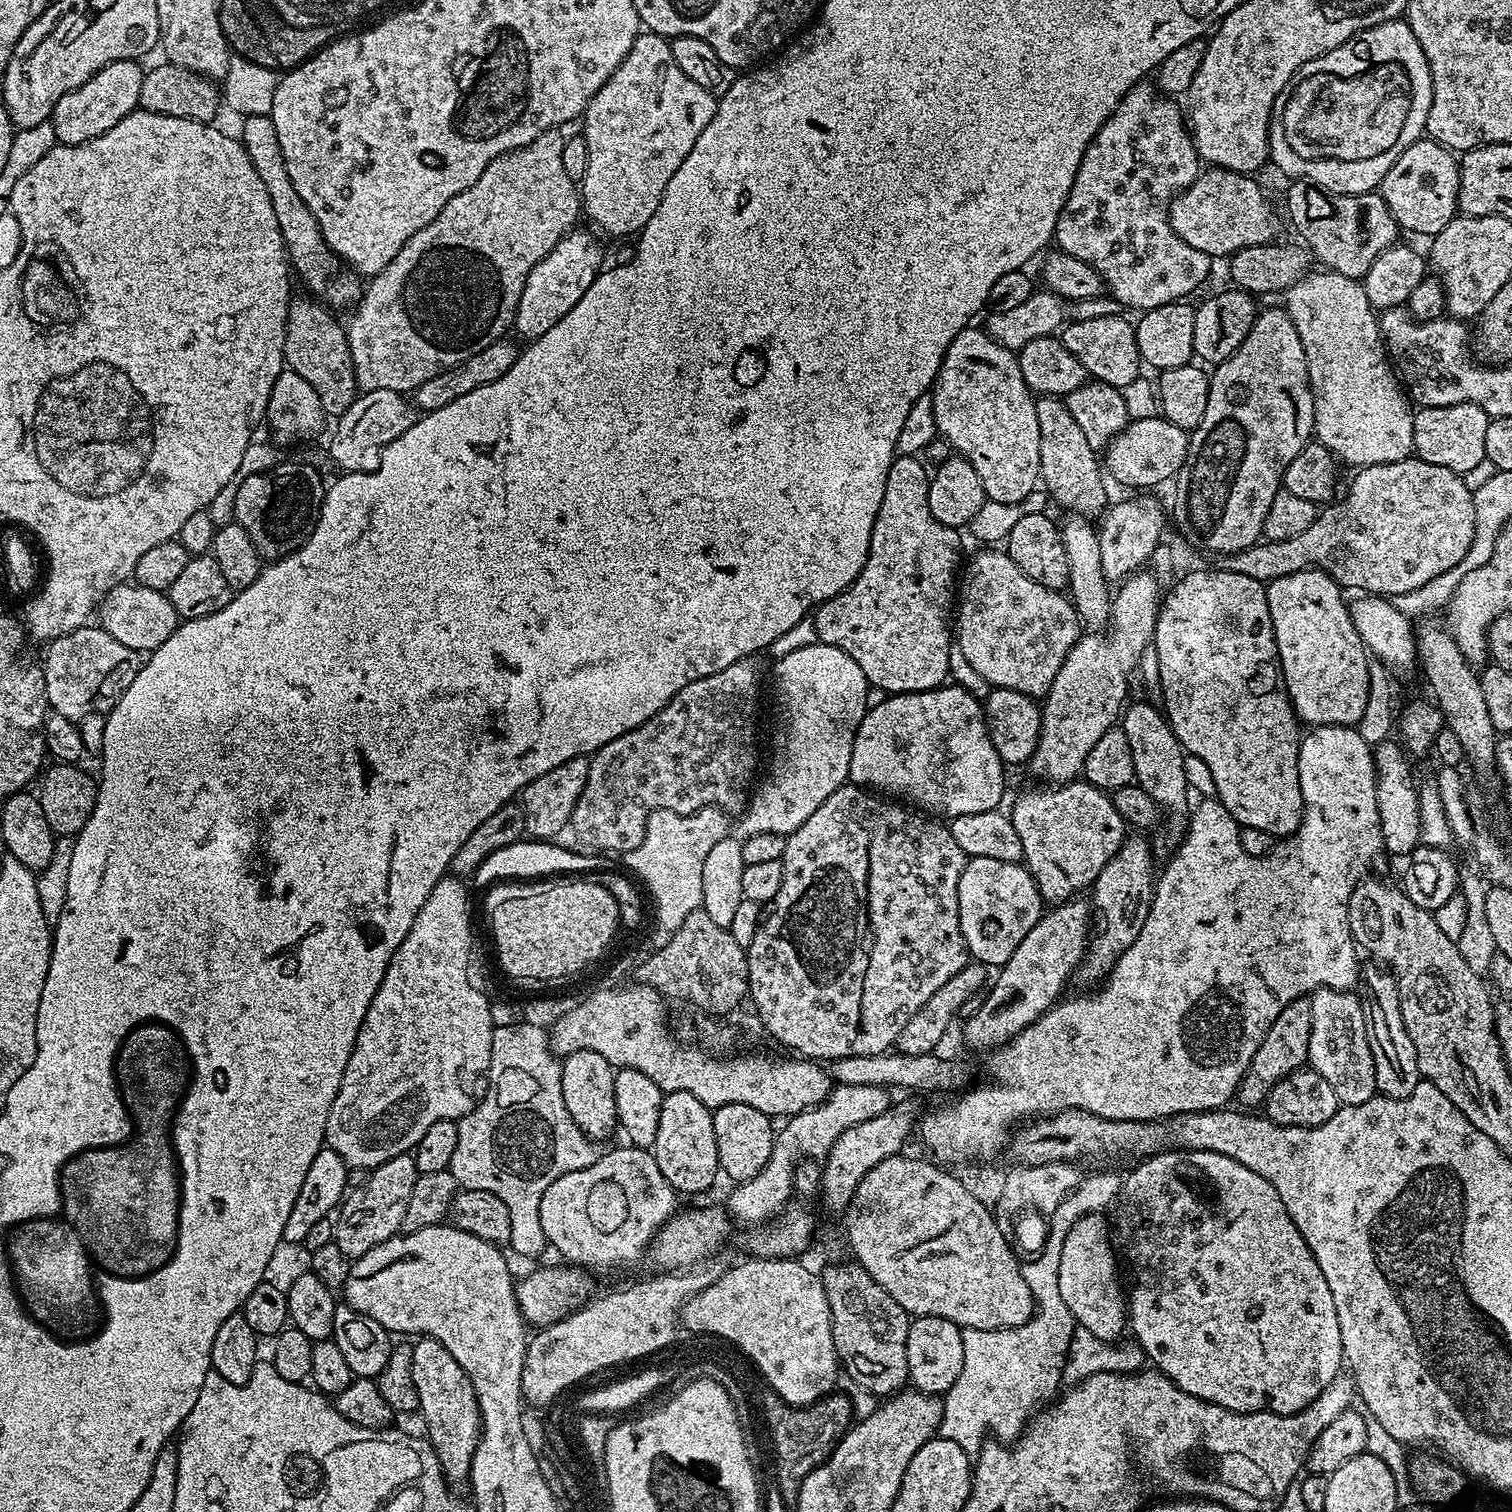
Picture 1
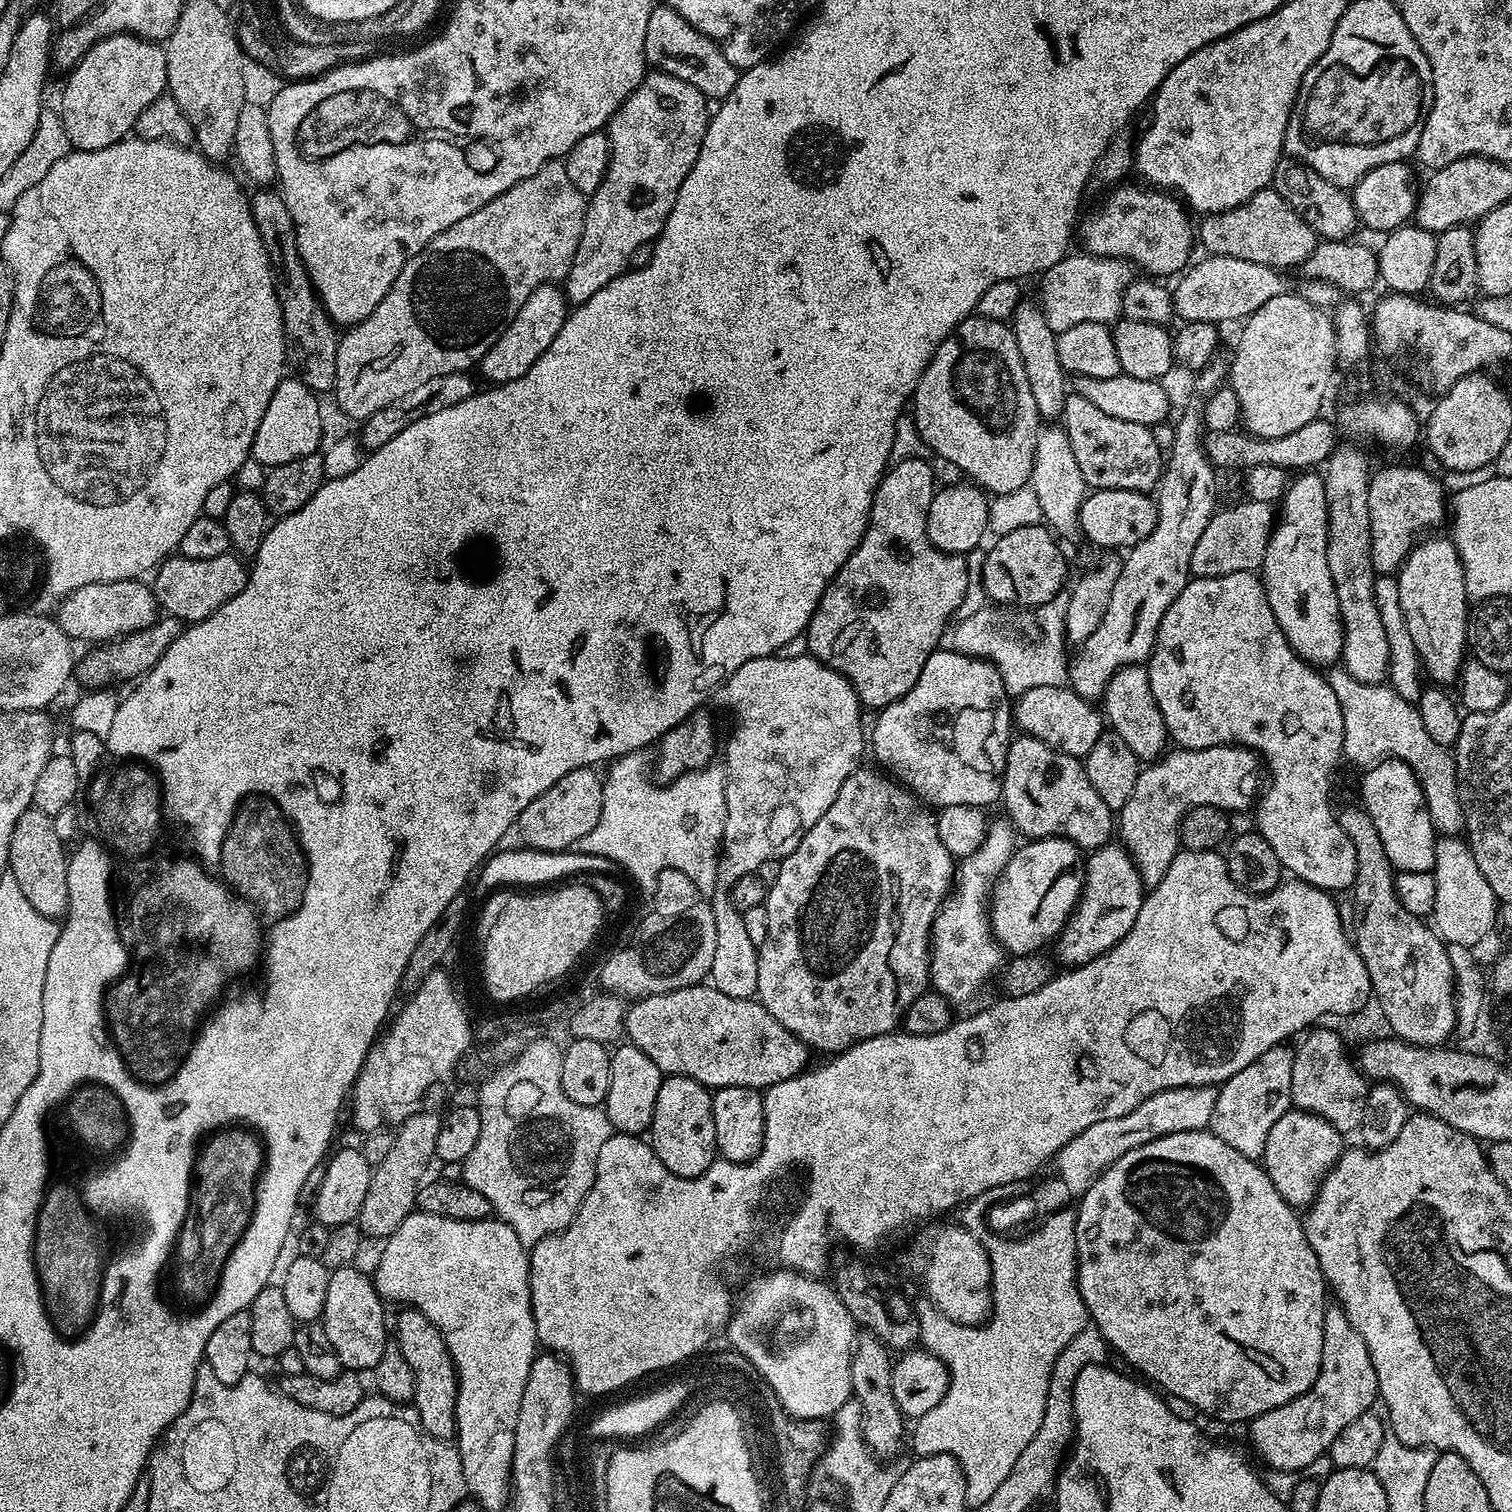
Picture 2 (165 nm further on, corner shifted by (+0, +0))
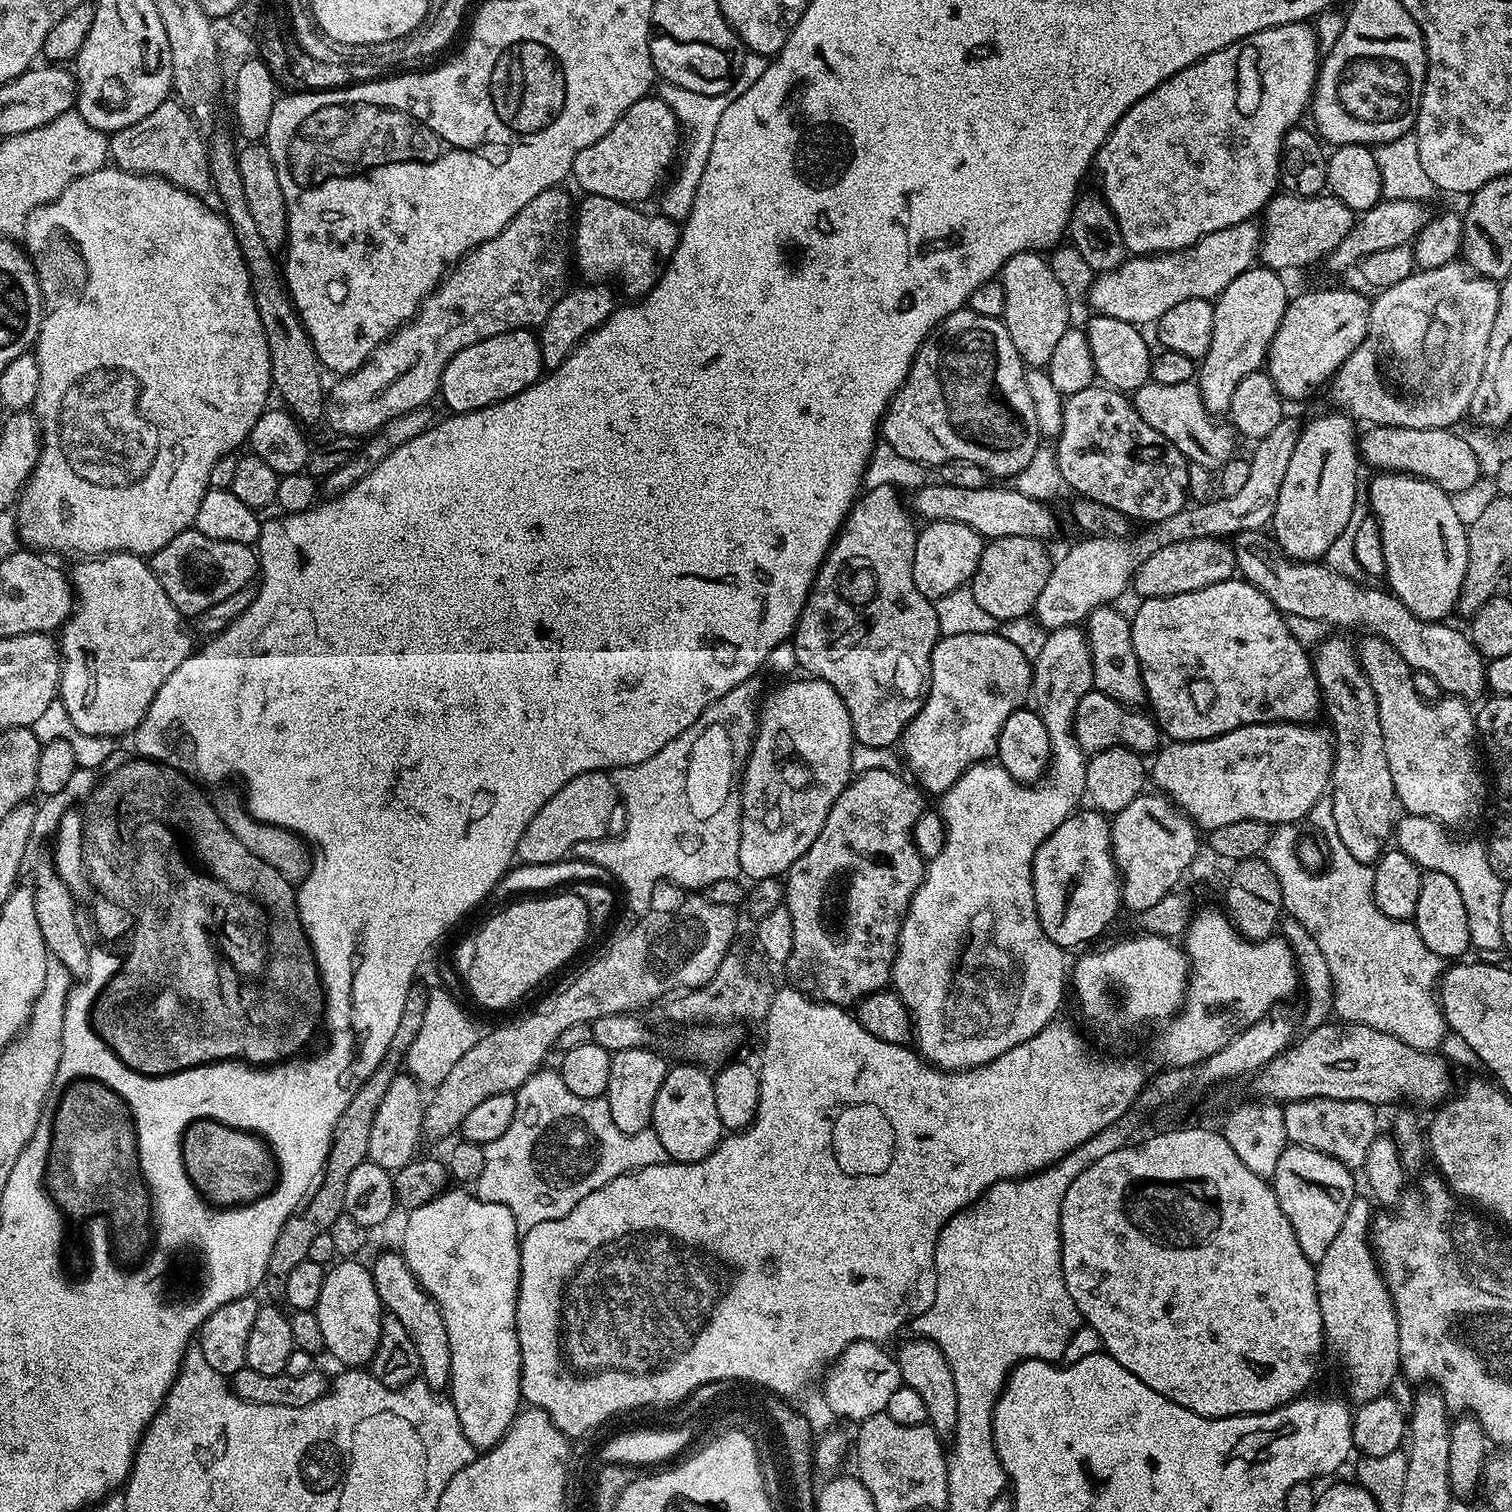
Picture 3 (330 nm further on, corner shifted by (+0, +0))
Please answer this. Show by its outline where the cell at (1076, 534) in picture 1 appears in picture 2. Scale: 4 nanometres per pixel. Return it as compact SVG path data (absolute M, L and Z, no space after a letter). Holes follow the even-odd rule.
M1044 426L1037 432L1030 485L1038 496L1043 523L1051 528L1057 537L1077 535L1080 532L1080 507L1086 495L1086 485L1082 470L1078 470L1074 450L1070 447L1070 438L1063 427Z

